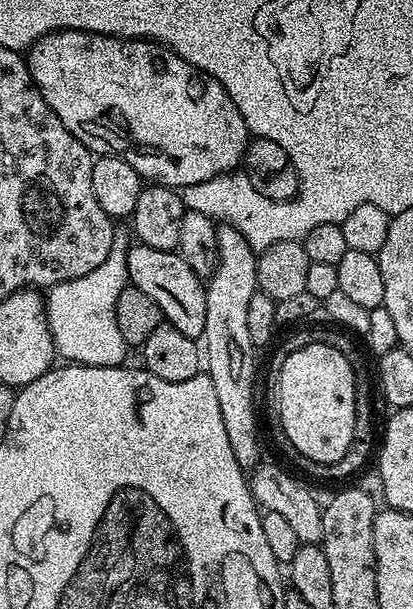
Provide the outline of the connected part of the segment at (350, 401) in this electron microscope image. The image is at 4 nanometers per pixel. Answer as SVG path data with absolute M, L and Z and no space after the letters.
M304 344L300 350L286 352L283 357L278 368L278 420L287 442L311 465L340 462L356 435L356 377L350 359L339 348L327 344Z

